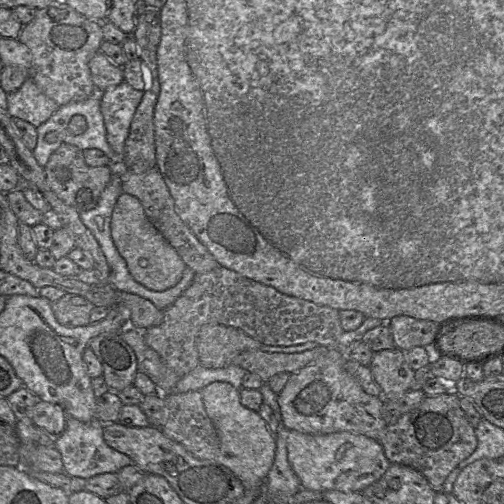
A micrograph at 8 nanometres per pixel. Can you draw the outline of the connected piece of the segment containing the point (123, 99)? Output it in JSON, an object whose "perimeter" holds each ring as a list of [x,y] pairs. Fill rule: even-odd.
{"perimeter":[[[125,81],[104,92],[99,92],[107,141],[120,157],[123,157],[125,142],[143,92],[136,90]]]}

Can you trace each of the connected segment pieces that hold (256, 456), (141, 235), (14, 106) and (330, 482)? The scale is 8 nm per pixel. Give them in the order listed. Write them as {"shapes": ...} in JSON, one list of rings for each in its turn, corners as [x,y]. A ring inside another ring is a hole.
{"shapes":[[[[212,382],[200,391],[202,402],[219,438],[216,461],[229,468],[245,490],[264,491],[264,481],[272,466],[276,439],[257,411],[243,406],[239,389],[227,382]]],[[[125,193],[120,194],[111,214],[110,233],[118,253],[137,283],[153,291],[164,291],[180,281],[187,268],[185,263],[150,223],[137,198]]],[[[27,78],[20,88],[7,93],[6,110],[12,118],[22,119],[38,127],[59,107],[52,99],[46,97],[35,85],[31,78]]],[[[290,430],[286,439],[288,461],[303,489],[325,492],[362,492],[377,481],[389,466],[378,440],[349,431],[302,433]]]]}

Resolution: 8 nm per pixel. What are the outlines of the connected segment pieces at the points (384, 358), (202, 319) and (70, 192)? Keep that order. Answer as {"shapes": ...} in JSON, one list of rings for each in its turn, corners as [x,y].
{"shapes":[[[[396,347],[374,352],[368,367],[382,390],[383,400],[401,398],[413,389],[415,371],[407,363],[404,351]]],[[[222,267],[195,274],[191,285],[163,311],[162,322],[144,330],[144,339],[180,378],[200,365],[195,338],[199,329],[206,324],[240,329],[251,338],[270,346],[315,342],[319,346],[338,347],[344,333],[337,309],[284,295]]],[[[62,143],[50,155],[43,169],[49,190],[66,205],[75,208],[78,213],[89,211],[97,206],[103,190],[112,178],[109,166],[89,166],[85,161],[83,150],[67,143]]]]}

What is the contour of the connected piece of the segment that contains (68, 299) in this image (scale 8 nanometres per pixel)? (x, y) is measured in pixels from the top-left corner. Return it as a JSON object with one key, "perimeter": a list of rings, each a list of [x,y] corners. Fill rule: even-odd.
{"perimeter":[[[64,294],[51,301],[51,309],[56,321],[66,327],[78,327],[90,324],[89,315],[94,305],[84,297]]]}

